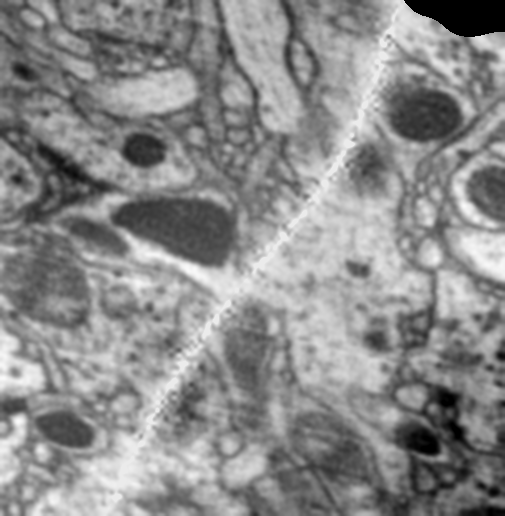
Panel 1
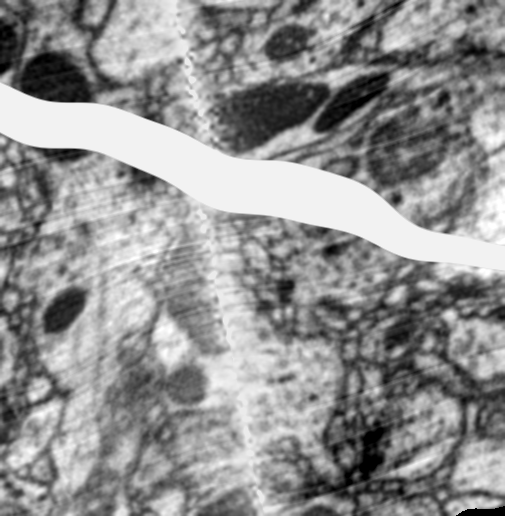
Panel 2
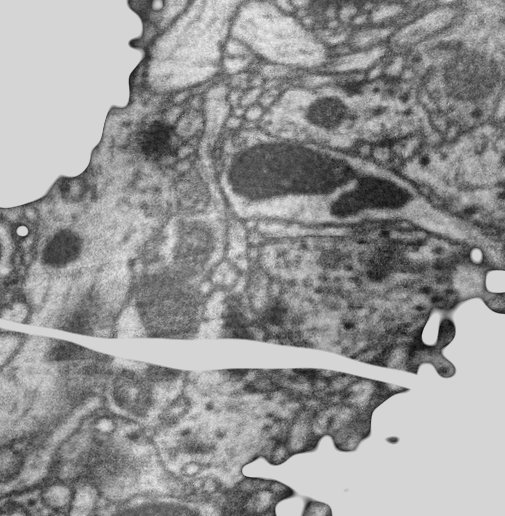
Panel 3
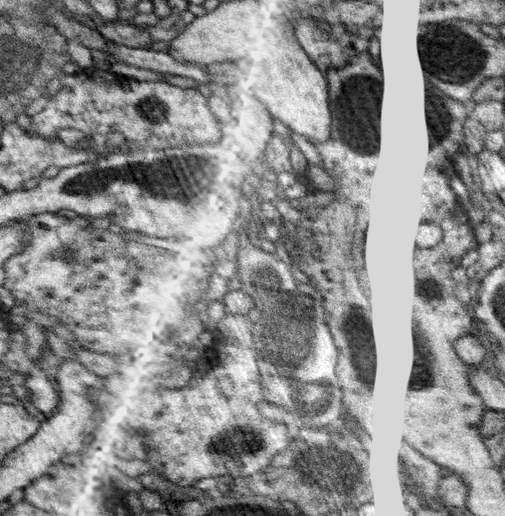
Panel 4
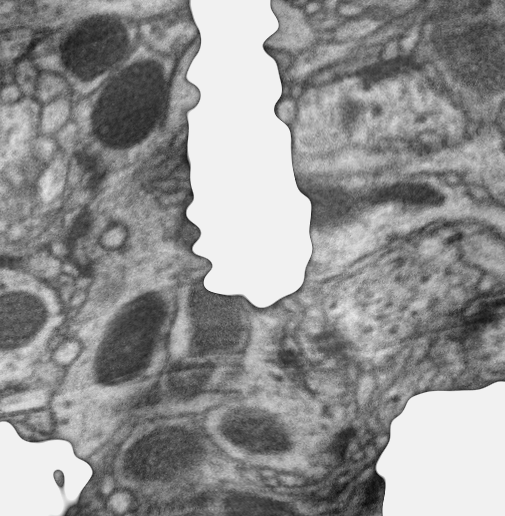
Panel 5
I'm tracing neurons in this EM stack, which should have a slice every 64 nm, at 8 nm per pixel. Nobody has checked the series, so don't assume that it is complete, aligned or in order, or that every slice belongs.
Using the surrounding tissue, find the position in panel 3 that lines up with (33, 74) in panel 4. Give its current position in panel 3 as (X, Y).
(441, 86)

